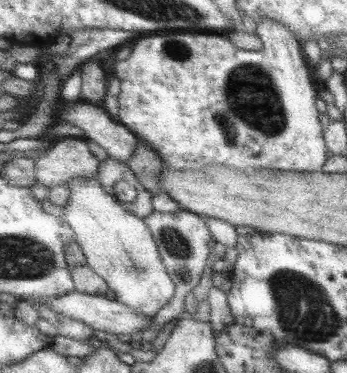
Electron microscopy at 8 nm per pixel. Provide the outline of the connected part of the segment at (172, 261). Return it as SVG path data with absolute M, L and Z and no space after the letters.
M181 209L181 211L174 213L154 211L151 216L144 219L157 241L165 266L176 284L176 295L173 297L172 302L167 307L159 310L157 316L151 318L151 326L141 333L141 340L150 343L154 341L159 330L165 324L179 318L185 312L187 292L201 282L201 276L203 276L205 268L207 268L207 260L211 256L211 238L214 236L206 223L206 219L200 214L187 209Z

